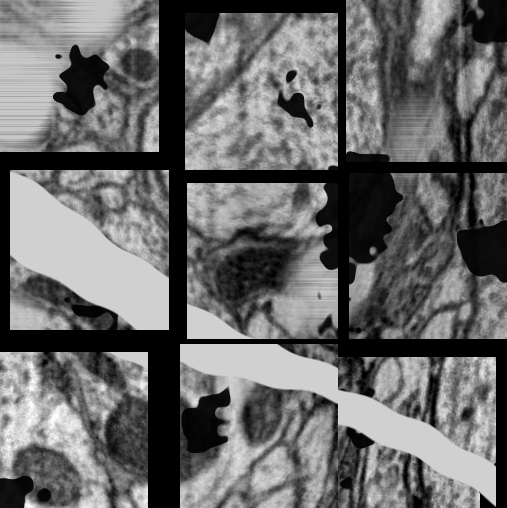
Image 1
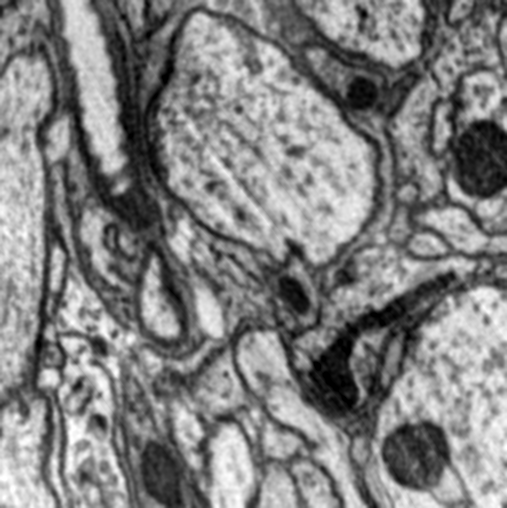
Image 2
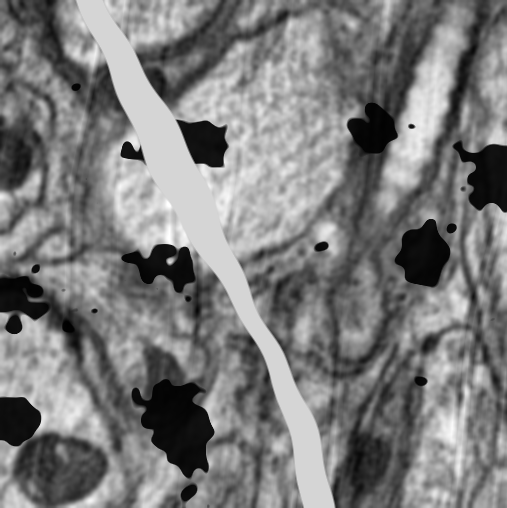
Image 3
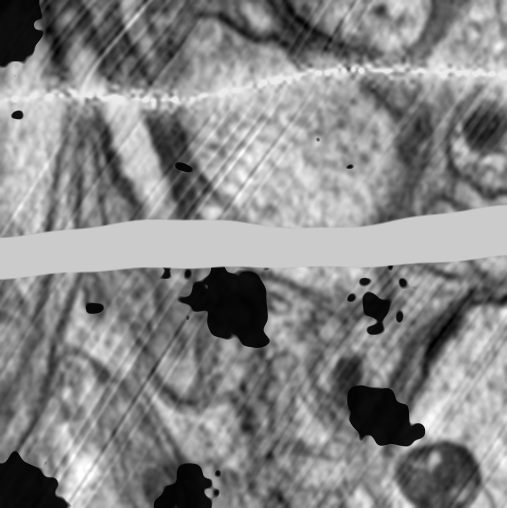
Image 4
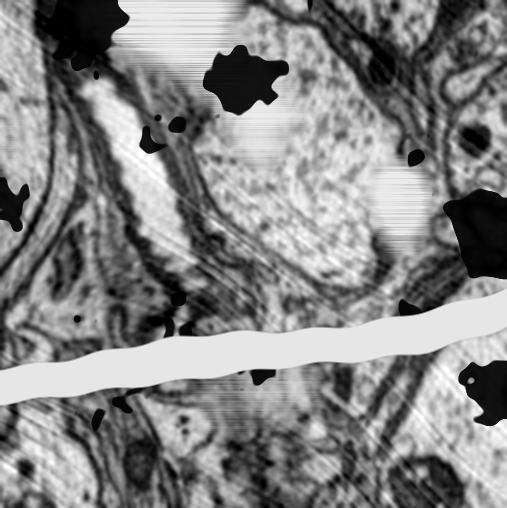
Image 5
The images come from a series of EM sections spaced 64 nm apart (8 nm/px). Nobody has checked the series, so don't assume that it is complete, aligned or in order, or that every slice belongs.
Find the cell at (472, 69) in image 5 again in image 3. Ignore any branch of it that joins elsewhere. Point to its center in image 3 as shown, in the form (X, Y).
(35, 107)

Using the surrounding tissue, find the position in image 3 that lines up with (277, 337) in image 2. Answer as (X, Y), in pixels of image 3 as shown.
(222, 345)

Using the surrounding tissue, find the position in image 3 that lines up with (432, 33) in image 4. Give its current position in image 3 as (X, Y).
(51, 51)

